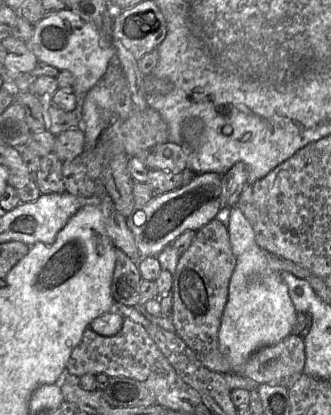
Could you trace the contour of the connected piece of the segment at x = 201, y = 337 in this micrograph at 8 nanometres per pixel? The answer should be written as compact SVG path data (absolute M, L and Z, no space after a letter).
M217 219L196 232L190 247L180 255L173 274L173 306L171 322L173 331L196 354L208 369L220 373L233 373L218 343L218 332L225 309L229 283L236 264L227 226Z

